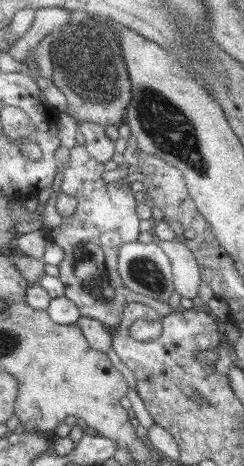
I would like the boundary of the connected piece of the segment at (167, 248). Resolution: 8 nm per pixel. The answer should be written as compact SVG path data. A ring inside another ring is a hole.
M175 239L155 242L169 259L174 291L190 300L197 296L202 280L197 261L187 245Z

